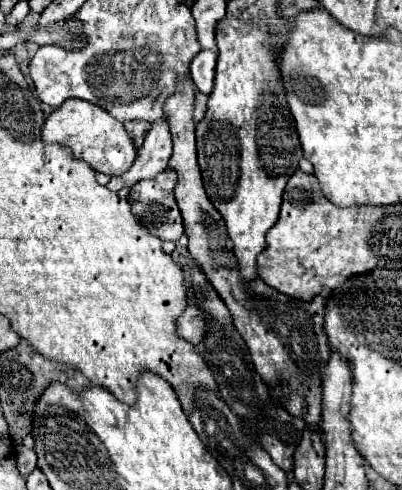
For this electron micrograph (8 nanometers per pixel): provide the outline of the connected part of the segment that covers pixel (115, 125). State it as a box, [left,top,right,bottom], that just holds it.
[42,98,138,176]

